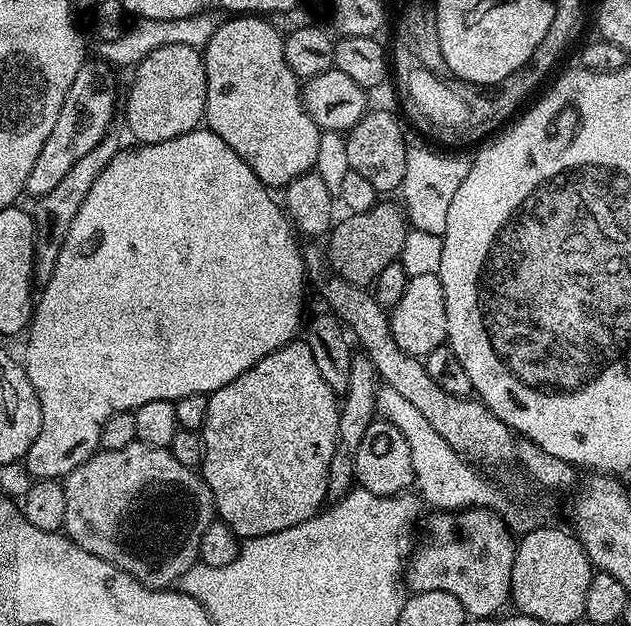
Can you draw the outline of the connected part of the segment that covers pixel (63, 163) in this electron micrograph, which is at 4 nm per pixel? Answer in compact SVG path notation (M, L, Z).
M86 61L80 66L74 85L70 85L70 93L66 93L66 101L62 101L62 113L58 113L58 121L54 121L54 129L50 129L50 137L46 137L46 145L42 145L42 153L38 153L35 159L30 177L26 177L24 190L29 196L50 193L50 189L55 189L58 181L74 169L76 162L86 157L86 153L90 153L90 149L94 149L94 145L98 145L113 130L112 118L118 115L117 72L103 61L95 62Z

